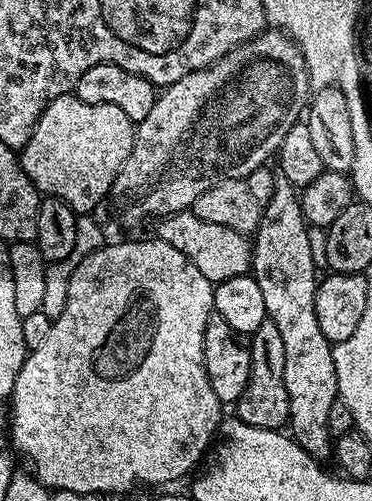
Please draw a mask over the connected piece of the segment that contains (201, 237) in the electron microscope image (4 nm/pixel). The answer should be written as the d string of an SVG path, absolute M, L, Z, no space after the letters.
M183 210L181 213L160 219L156 226L156 237L172 244L179 252L184 252L186 258L197 265L197 270L213 284L250 271L251 242L244 234L222 227L221 224L201 220L190 210Z

